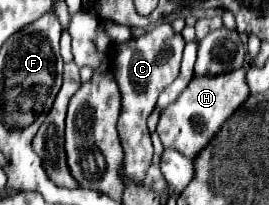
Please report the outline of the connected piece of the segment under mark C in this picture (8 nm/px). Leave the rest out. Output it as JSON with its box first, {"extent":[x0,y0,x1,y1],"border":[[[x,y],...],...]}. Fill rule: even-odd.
{"extent":[111,22,185,182],"border":[[[169,22],[155,26],[151,32],[139,36],[137,40],[129,40],[117,46],[117,54],[111,68],[115,78],[119,80],[119,88],[123,96],[117,130],[125,150],[125,176],[129,182],[143,182],[151,166],[153,144],[147,130],[147,118],[157,106],[159,94],[177,78],[183,48],[185,48],[183,36],[177,34]]]}

